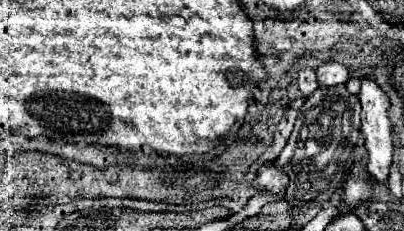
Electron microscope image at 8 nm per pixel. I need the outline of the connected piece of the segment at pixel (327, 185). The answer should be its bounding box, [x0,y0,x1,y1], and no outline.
[277,84,361,206]

